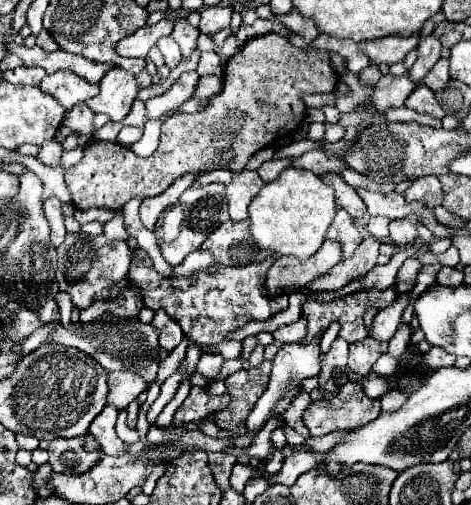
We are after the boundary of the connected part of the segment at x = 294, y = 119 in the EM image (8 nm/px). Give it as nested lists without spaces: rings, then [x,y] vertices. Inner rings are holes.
[[[278,34],[252,38],[228,58],[224,68],[224,88],[202,112],[174,114],[162,124],[160,144],[152,156],[138,158],[130,148],[120,146],[118,142],[92,140],[84,148],[82,160],[66,170],[72,204],[80,210],[120,210],[134,196],[158,196],[142,192],[162,194],[176,178],[206,172],[208,166],[218,162],[222,152],[232,148],[234,156],[230,158],[228,170],[242,172],[254,152],[300,126],[306,112],[302,94],[334,92],[336,84],[338,74],[332,68],[326,50],[306,52]]]

